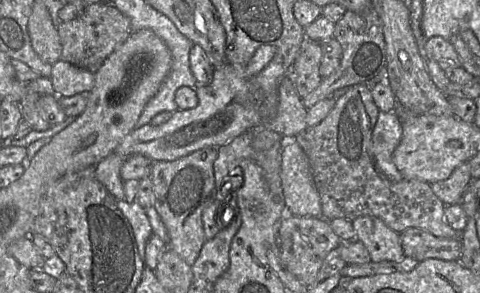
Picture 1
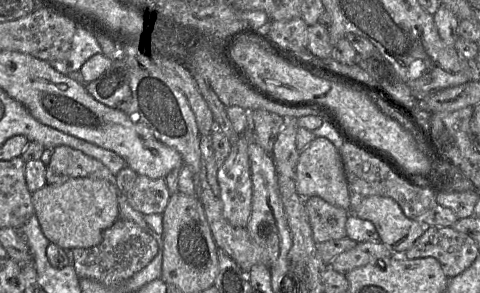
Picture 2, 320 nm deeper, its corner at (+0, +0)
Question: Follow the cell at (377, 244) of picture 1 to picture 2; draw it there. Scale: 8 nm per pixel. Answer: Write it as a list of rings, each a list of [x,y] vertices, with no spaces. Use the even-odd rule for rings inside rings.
[[[380,195],[364,198],[351,214],[372,222],[380,242],[394,255],[404,255],[427,228],[422,222],[408,218],[395,200]]]

